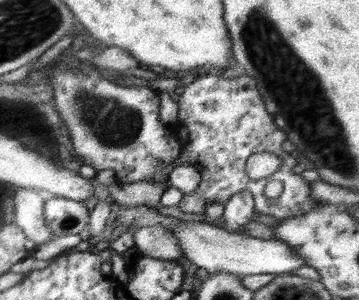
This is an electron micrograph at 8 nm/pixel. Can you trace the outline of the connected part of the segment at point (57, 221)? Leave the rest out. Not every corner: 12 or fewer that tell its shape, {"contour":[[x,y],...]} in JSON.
{"contour":[[50,196],[43,216],[53,236],[84,235],[85,202]]}

